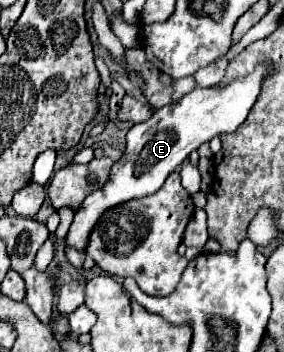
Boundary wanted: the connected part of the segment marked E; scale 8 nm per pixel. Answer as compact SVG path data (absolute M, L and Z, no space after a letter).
M262 64L252 74L238 78L226 88L194 88L182 100L156 110L156 114L152 114L150 120L134 124L126 134L126 150L122 158L114 162L108 182L102 188L88 194L88 198L84 198L84 202L76 210L74 222L66 234L66 246L86 252L92 230L110 208L118 206L120 202L128 202L156 192L158 188L162 188L168 174L174 172L190 156L192 150L196 150L204 142L210 142L218 134L234 132L246 120L252 104L256 102L260 94L260 82L266 74L268 66Z

